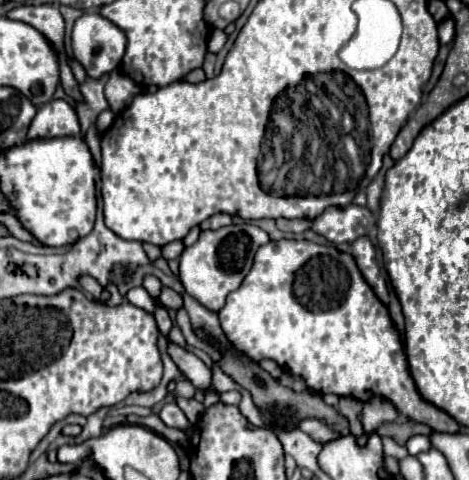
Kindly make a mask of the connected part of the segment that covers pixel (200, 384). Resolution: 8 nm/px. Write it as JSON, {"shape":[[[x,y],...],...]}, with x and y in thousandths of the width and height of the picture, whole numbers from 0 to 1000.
{"shape":[[[373,713],[356,717],[356,733],[416,808],[441,808],[450,800],[450,771],[412,733],[377,721]]]}

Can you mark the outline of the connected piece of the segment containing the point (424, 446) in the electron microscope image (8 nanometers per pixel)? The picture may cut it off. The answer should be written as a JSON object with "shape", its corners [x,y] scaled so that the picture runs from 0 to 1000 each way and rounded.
{"shape":[[[876,908],[872,917],[868,917],[868,938],[872,938],[872,946],[893,946],[893,942],[906,942],[906,938],[915,938],[915,929],[919,929],[919,921],[915,921],[915,913],[910,908]]]}

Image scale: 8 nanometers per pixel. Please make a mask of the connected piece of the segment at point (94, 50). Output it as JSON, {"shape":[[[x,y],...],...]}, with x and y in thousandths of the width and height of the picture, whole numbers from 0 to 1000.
{"shape":[[[181,25],[156,54],[156,71],[151,71],[156,117],[160,117],[160,125],[173,129],[186,158],[194,158],[194,163],[211,163],[220,154],[241,150],[267,113],[267,92],[271,92],[267,67],[207,25]]]}

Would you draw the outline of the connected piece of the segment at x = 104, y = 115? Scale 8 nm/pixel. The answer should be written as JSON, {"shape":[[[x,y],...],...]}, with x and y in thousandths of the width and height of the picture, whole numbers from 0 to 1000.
{"shape":[[[235,227],[220,231],[205,248],[205,267],[217,277],[228,273],[245,244],[247,240]]]}

